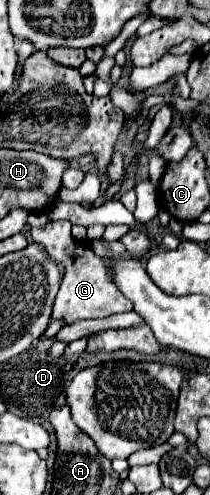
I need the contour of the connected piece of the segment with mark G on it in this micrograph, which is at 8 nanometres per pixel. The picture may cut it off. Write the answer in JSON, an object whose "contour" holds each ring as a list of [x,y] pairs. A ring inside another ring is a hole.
{"contour":[[[51,221],[51,223],[47,223],[47,227],[31,229],[31,237],[35,243],[41,243],[47,249],[51,259],[65,265],[65,279],[57,293],[51,319],[63,319],[63,323],[73,323],[79,319],[109,317],[113,313],[125,313],[125,311],[133,309],[131,301],[125,299],[123,293],[113,283],[107,263],[103,259],[95,257],[91,247],[79,245],[73,239],[71,221]]]}

